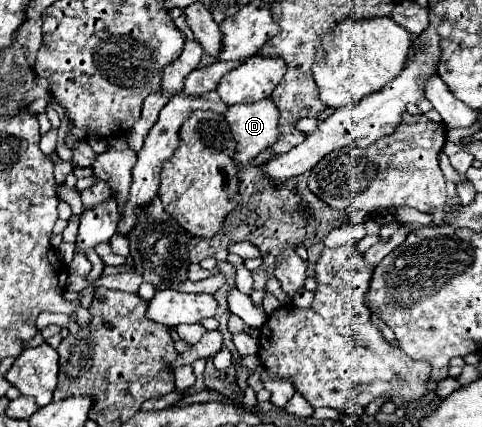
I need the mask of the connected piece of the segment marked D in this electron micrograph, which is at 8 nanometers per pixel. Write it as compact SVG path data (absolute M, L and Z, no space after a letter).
M271 97L253 105L233 105L225 119L237 139L237 155L233 157L237 163L247 163L279 137L279 107Z

